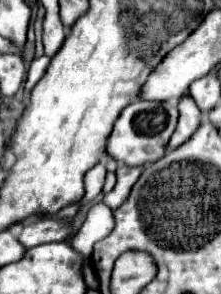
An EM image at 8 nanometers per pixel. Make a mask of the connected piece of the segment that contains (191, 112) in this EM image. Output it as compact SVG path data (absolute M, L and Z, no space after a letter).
M191 95L181 97L181 101L179 101L179 123L177 123L177 129L169 141L169 149L175 149L183 141L187 141L187 137L191 137L191 133L195 133L199 123L201 123L201 115L199 115L199 109L197 109L193 97Z

